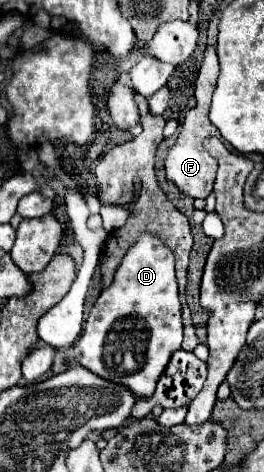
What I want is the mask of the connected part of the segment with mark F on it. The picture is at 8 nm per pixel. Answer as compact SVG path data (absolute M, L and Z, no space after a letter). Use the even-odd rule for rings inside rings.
M206 47L206 53L204 53L204 63L200 67L200 75L198 75L198 81L196 81L196 107L188 111L186 115L186 121L182 125L182 131L174 143L174 147L168 151L166 159L164 159L164 171L166 171L166 177L186 195L190 197L200 197L200 199L206 199L210 193L212 193L212 187L214 187L214 175L216 175L216 159L204 151L204 145L202 141L206 137L220 137L218 129L210 123L208 119L208 109L210 109L210 99L212 99L212 93L214 93L214 87L216 87L216 79L218 79L218 57L216 57L216 49L214 47Z

